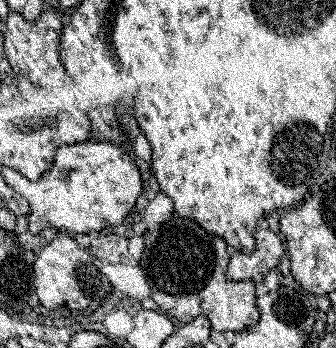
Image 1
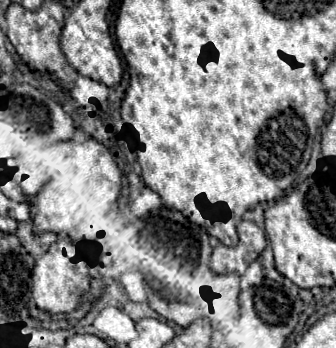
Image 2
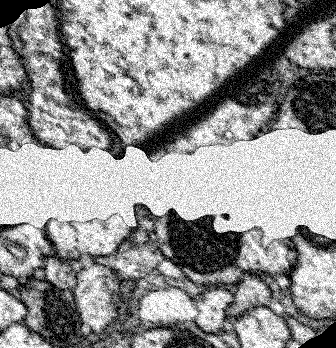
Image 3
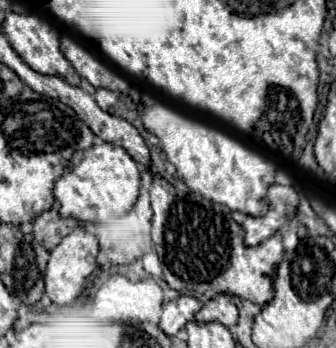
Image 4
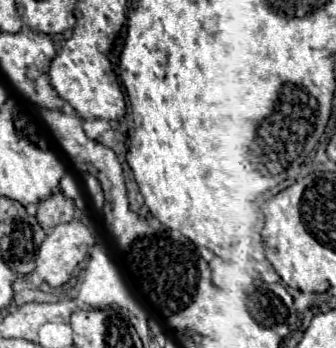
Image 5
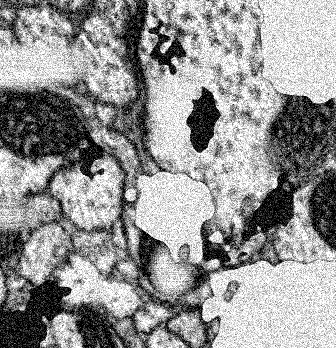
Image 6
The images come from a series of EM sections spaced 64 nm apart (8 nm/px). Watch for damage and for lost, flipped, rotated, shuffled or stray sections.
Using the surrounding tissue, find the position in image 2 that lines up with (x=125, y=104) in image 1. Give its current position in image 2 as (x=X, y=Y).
(x=110, y=102)

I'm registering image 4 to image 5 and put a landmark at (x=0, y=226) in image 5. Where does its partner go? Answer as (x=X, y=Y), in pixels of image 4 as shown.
(x=1, y=248)

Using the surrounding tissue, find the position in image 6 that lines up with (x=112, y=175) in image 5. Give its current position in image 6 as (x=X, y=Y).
(x=126, y=154)

